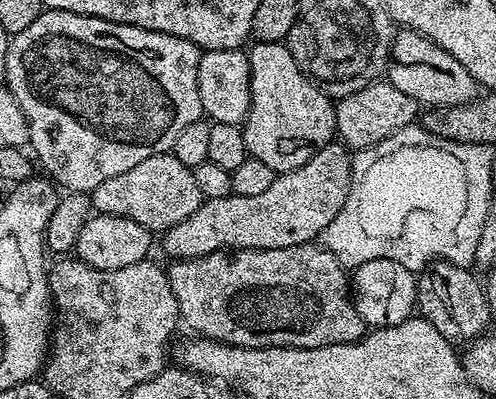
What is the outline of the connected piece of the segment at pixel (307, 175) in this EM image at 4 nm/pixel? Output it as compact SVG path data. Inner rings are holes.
M338 140L331 141L321 148L301 168L293 168L276 173L273 184L269 184L266 192L257 196L237 196L231 193L220 198L208 198L193 212L193 216L185 216L181 224L173 224L173 228L162 231L163 250L168 259L204 258L218 250L272 250L273 248L289 248L290 246L306 246L314 243L322 235L325 228L341 212L351 187L352 151Z

